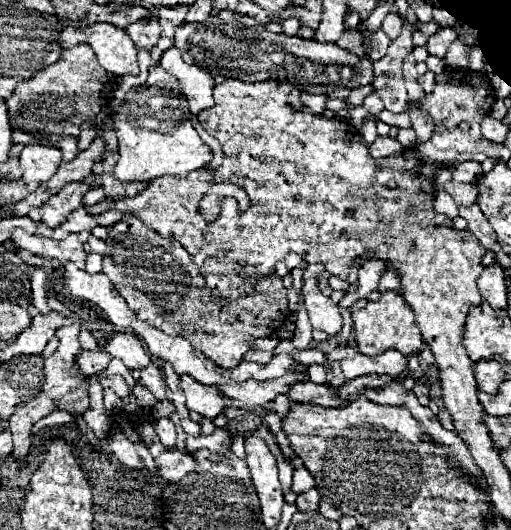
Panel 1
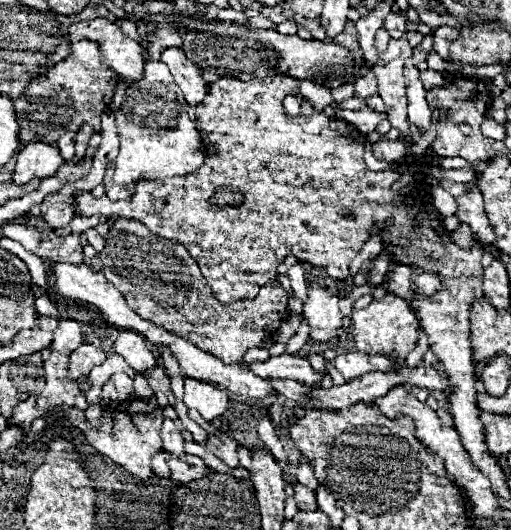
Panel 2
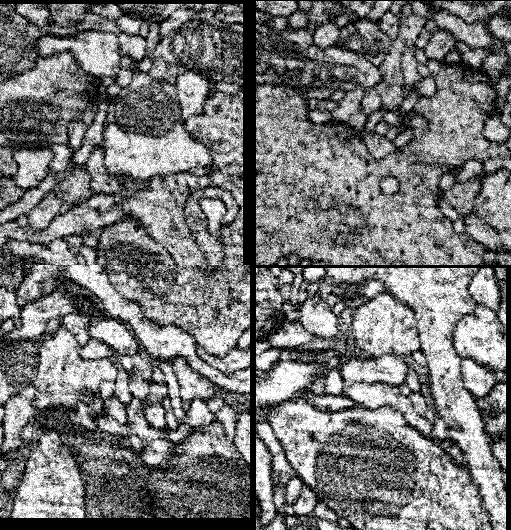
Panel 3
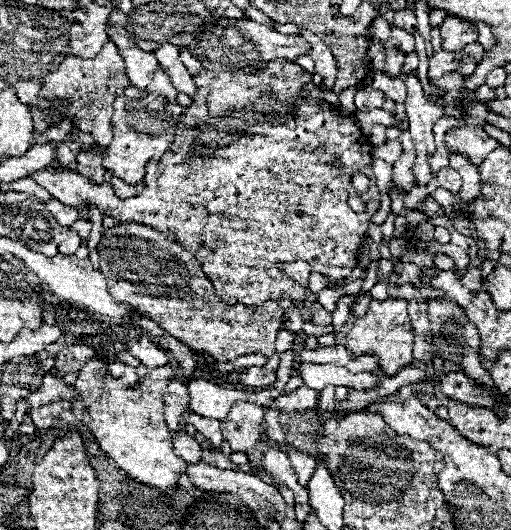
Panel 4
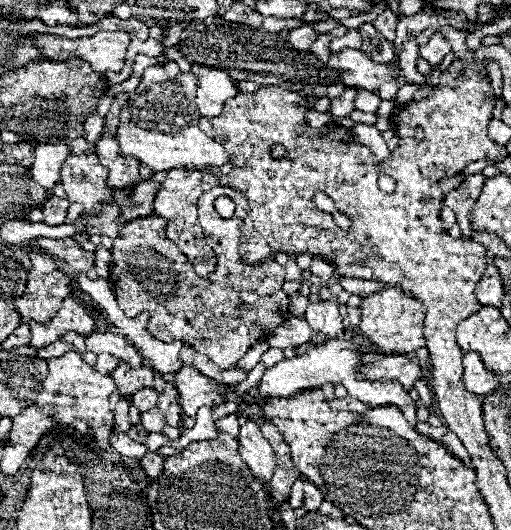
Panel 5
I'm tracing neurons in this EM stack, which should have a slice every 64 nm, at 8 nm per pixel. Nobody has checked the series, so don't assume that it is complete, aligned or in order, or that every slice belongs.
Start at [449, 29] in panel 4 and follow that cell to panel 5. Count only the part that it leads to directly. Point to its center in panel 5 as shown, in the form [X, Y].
[438, 48]

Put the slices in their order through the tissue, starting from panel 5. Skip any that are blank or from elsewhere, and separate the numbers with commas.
5, 3, 1, 2, 4

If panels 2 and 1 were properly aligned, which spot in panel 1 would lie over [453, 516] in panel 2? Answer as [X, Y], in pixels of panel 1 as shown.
[453, 516]

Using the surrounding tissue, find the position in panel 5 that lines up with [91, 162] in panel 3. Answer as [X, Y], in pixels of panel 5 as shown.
[104, 159]

